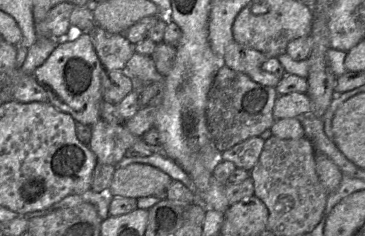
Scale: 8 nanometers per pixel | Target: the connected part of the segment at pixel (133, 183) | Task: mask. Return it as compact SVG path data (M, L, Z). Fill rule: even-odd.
M129 164L116 167L107 194L134 199L157 196L165 192L171 181L167 174L150 165Z

